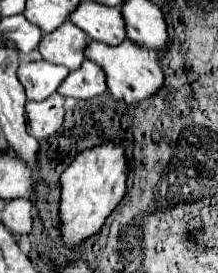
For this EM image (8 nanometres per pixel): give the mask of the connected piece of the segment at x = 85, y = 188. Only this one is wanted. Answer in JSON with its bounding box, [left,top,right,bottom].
[61,141,129,247]

